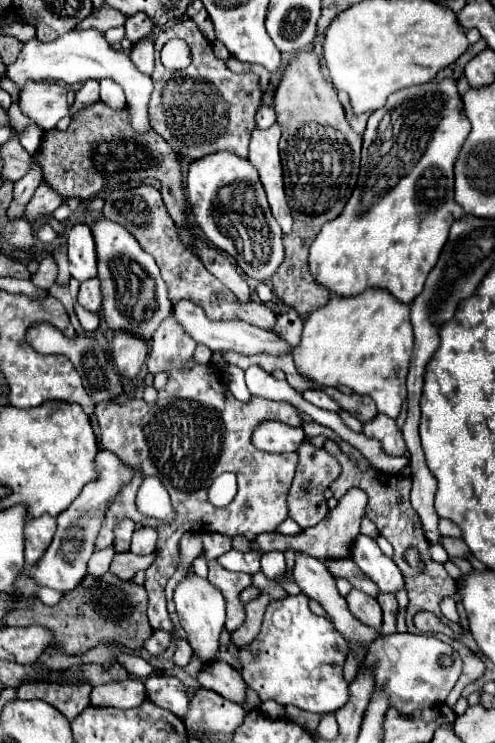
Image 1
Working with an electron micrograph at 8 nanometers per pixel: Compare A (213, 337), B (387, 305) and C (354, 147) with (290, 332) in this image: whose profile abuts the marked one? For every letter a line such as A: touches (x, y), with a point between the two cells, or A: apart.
A: touches (283, 338)
B: touches (301, 334)
C: touches (297, 312)

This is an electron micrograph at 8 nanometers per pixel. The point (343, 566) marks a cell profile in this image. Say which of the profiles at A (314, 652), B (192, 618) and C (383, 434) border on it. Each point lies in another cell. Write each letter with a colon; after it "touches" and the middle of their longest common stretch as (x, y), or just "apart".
A: apart
B: apart
C: apart

